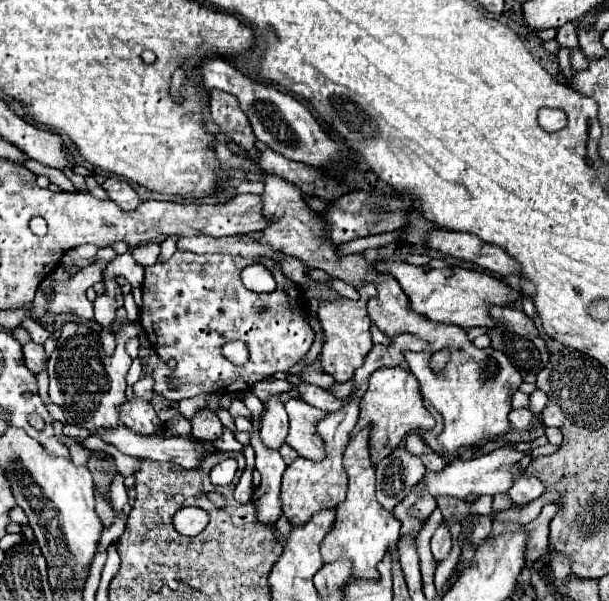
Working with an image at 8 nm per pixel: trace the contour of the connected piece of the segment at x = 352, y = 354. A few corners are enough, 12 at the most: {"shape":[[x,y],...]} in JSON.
{"shape":[[375,282],[361,298],[319,300],[325,330],[321,366],[347,382],[373,348],[367,300]]}

